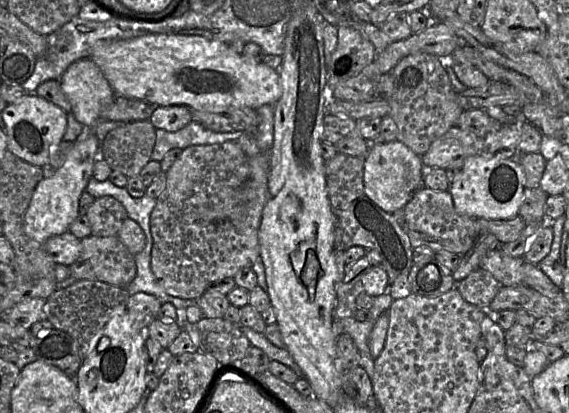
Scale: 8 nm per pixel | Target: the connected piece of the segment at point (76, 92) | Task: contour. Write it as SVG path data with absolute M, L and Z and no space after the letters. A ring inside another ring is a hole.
M82 58L73 62L62 74L59 82L71 105L71 113L84 127L94 126L102 112L114 101L115 93L91 58Z

